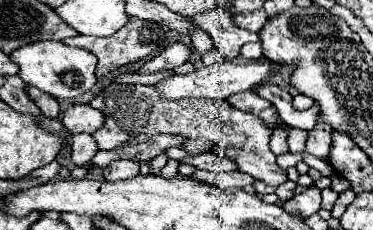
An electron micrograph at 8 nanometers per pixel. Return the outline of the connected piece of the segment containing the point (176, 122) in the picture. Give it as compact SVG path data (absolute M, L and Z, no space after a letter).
M109 85L105 87L91 103L91 107L99 109L105 113L105 125L93 133L97 147L111 151L123 145L131 145L131 143L143 143L149 141L153 135L157 133L167 133L167 135L183 135L185 141L181 145L181 149L185 149L189 155L199 155L199 153L207 153L213 151L217 155L225 155L231 161L237 163L239 171L249 173L255 179L263 179L267 185L279 187L281 183L287 181L287 173L277 165L275 155L269 149L269 139L271 139L271 129L265 127L261 123L259 117L251 115L251 113L243 113L239 109L235 109L229 101L215 101L215 99L179 99L179 101L163 101L155 89L155 85Z

